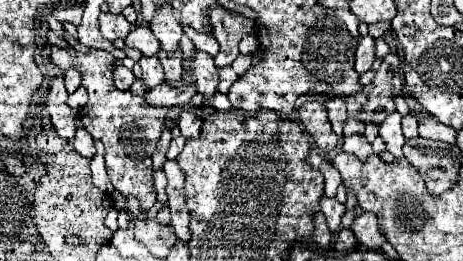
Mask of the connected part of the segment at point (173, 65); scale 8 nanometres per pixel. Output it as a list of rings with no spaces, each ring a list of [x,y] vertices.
[[[177,49],[173,55],[165,55],[165,53],[159,53],[157,55],[159,57],[159,61],[161,61],[161,65],[163,65],[163,69],[165,69],[165,79],[167,79],[167,83],[177,83],[179,79],[181,79],[181,73],[183,73],[183,53],[181,53],[181,49]]]

